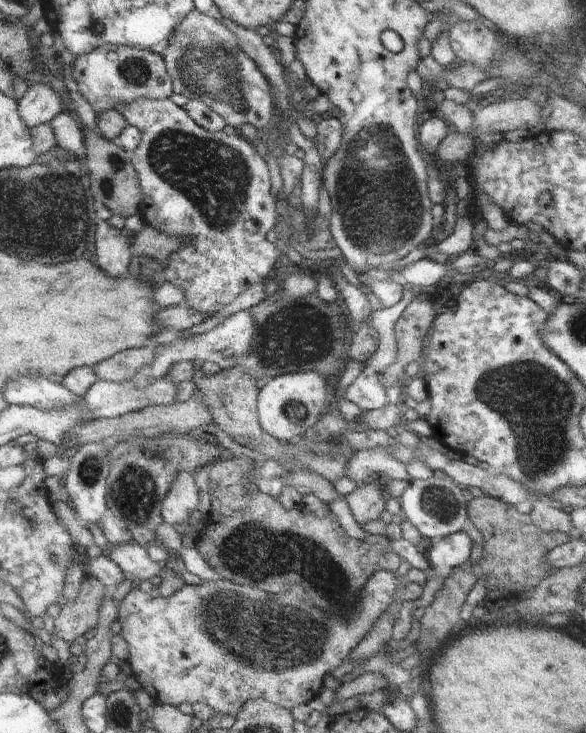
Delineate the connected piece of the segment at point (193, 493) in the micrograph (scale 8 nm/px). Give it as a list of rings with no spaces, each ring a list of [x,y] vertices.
[[[180,472],[164,500],[162,517],[172,527],[187,523],[198,509],[200,494],[192,475]]]

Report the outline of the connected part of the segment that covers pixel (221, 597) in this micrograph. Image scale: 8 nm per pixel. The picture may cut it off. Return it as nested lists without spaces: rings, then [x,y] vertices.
[[[379,569],[364,586],[361,593],[361,606],[357,607],[352,614],[328,614],[317,610],[311,601],[306,597],[303,600],[298,600],[294,592],[288,591],[280,595],[270,595],[262,590],[246,587],[229,582],[225,579],[217,579],[211,582],[202,582],[198,586],[185,585],[181,587],[175,594],[168,597],[153,597],[152,594],[141,591],[137,586],[128,592],[128,595],[118,603],[119,618],[117,619],[121,626],[119,635],[125,641],[127,660],[125,668],[134,672],[134,677],[141,683],[142,690],[148,692],[154,703],[170,704],[180,706],[182,703],[194,704],[194,702],[205,702],[215,710],[218,715],[230,714],[236,716],[242,705],[250,699],[265,700],[286,710],[291,710],[299,704],[306,704],[314,698],[320,696],[322,688],[324,688],[323,678],[327,674],[332,674],[332,670],[347,661],[350,651],[353,650],[360,640],[363,640],[365,635],[372,628],[374,622],[386,611],[393,602],[398,585],[405,582],[403,577],[398,576],[396,570]]]

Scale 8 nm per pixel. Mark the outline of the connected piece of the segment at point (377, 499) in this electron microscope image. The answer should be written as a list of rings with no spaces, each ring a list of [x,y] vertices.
[[[368,480],[358,484],[352,493],[344,496],[350,505],[350,512],[360,526],[381,518],[386,506],[383,486],[380,480]]]

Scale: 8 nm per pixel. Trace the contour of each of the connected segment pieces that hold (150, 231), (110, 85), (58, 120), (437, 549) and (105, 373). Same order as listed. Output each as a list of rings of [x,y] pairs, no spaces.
[[[149,225],[133,236],[133,242],[134,254],[145,255],[158,263],[166,260],[168,256],[183,246],[180,237],[173,237]]]
[[[107,45],[78,56],[72,78],[78,84],[78,92],[96,114],[118,109],[138,98],[168,99],[173,94],[172,80],[162,56],[139,47]]]
[[[67,112],[58,114],[50,123],[58,146],[76,154],[82,159],[86,156],[85,138],[77,120]]]
[[[464,531],[432,542],[432,548],[426,553],[430,569],[452,570],[465,564],[471,555],[472,538]]]
[[[155,346],[127,349],[115,353],[94,366],[93,372],[100,381],[123,382],[135,377],[135,373],[148,365],[155,355]]]

